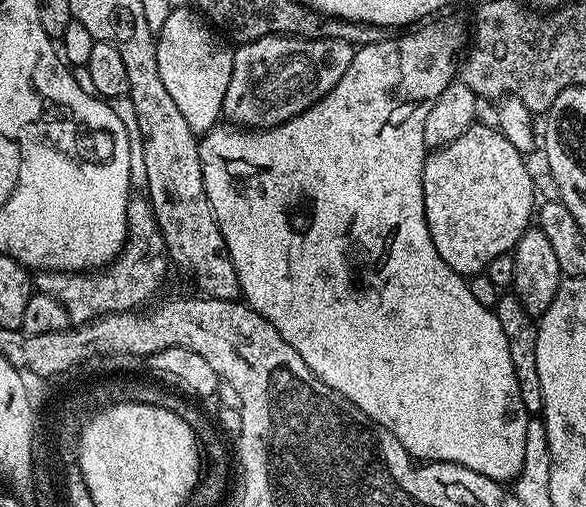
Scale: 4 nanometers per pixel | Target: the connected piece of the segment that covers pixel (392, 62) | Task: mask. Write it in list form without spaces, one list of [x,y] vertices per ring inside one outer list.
[[[433,21],[431,23],[433,26],[430,27],[429,30],[416,28],[411,32],[401,33],[404,34],[401,38],[388,36],[385,37],[384,41],[378,44],[359,47],[354,56],[354,60],[350,60],[350,68],[346,68],[346,72],[342,75],[342,80],[338,80],[338,84],[334,84],[332,91],[330,91],[322,101],[315,102],[305,114],[299,114],[296,118],[291,118],[288,122],[282,123],[281,126],[274,126],[270,130],[233,128],[228,124],[217,124],[213,126],[207,134],[199,139],[202,180],[206,188],[206,196],[210,200],[210,208],[214,212],[218,228],[226,240],[226,248],[230,252],[230,260],[236,269],[243,301],[251,306],[253,310],[257,310],[270,324],[274,324],[274,328],[286,340],[286,344],[290,344],[290,348],[294,348],[294,352],[298,352],[298,356],[302,356],[306,368],[310,368],[310,372],[314,372],[314,376],[318,376],[318,380],[322,380],[322,384],[334,388],[347,402],[353,402],[362,413],[366,416],[370,416],[370,420],[374,420],[379,426],[386,428],[398,439],[402,444],[402,448],[406,448],[406,452],[411,454],[413,458],[430,462],[453,462],[454,464],[462,464],[466,468],[476,470],[482,476],[492,478],[498,483],[508,484],[520,473],[522,460],[526,456],[526,428],[528,427],[530,415],[520,399],[518,376],[514,372],[514,363],[510,360],[510,348],[506,345],[506,335],[502,332],[502,324],[498,324],[498,316],[496,315],[495,309],[488,307],[487,310],[487,308],[476,299],[475,292],[464,283],[467,282],[465,275],[454,272],[454,268],[450,268],[446,264],[446,260],[442,260],[442,256],[438,256],[438,248],[434,248],[434,240],[430,240],[430,228],[426,224],[424,193],[422,192],[422,176],[424,175],[426,147],[424,137],[422,136],[422,128],[426,128],[426,116],[430,116],[430,108],[434,108],[438,96],[442,92],[446,92],[446,88],[457,77],[458,55],[462,50],[462,42],[460,46],[459,34],[454,32],[444,22],[435,22],[436,21]]]

